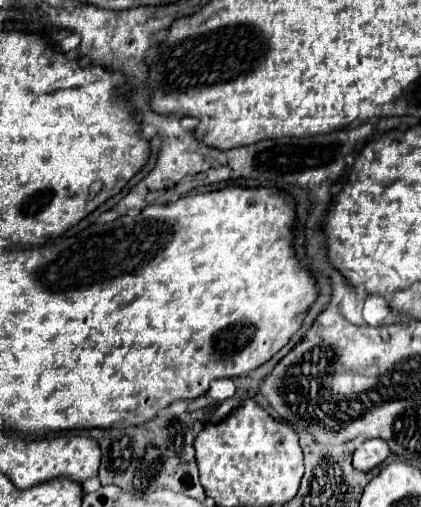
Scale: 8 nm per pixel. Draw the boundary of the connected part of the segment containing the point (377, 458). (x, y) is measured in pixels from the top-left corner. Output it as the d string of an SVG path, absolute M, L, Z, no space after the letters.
M381 438L365 440L361 446L357 446L357 450L353 454L353 466L361 472L367 472L367 470L379 466L389 454L391 454L391 450L385 444L385 440L381 440Z

